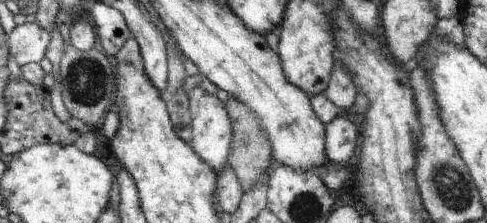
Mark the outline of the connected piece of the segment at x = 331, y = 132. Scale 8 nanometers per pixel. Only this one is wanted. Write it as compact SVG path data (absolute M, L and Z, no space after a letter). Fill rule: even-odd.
M333 118L324 124L324 152L327 160L339 166L351 165L357 144L355 128L343 118Z

